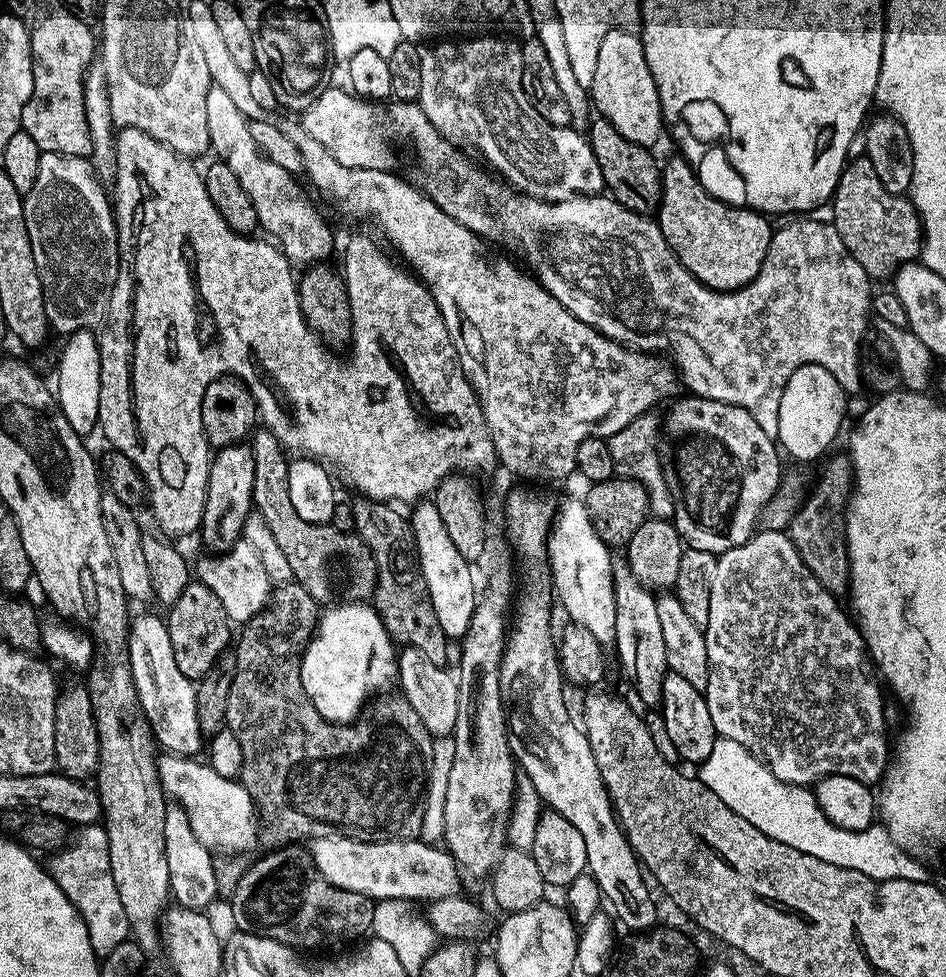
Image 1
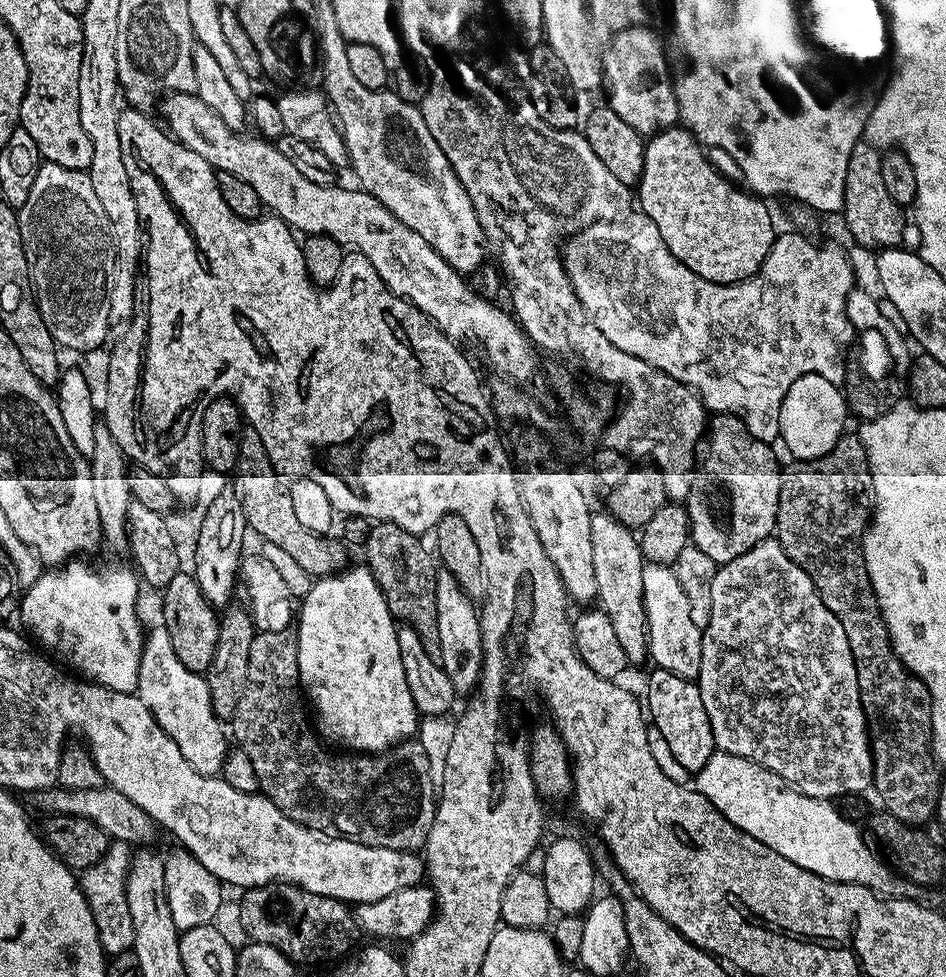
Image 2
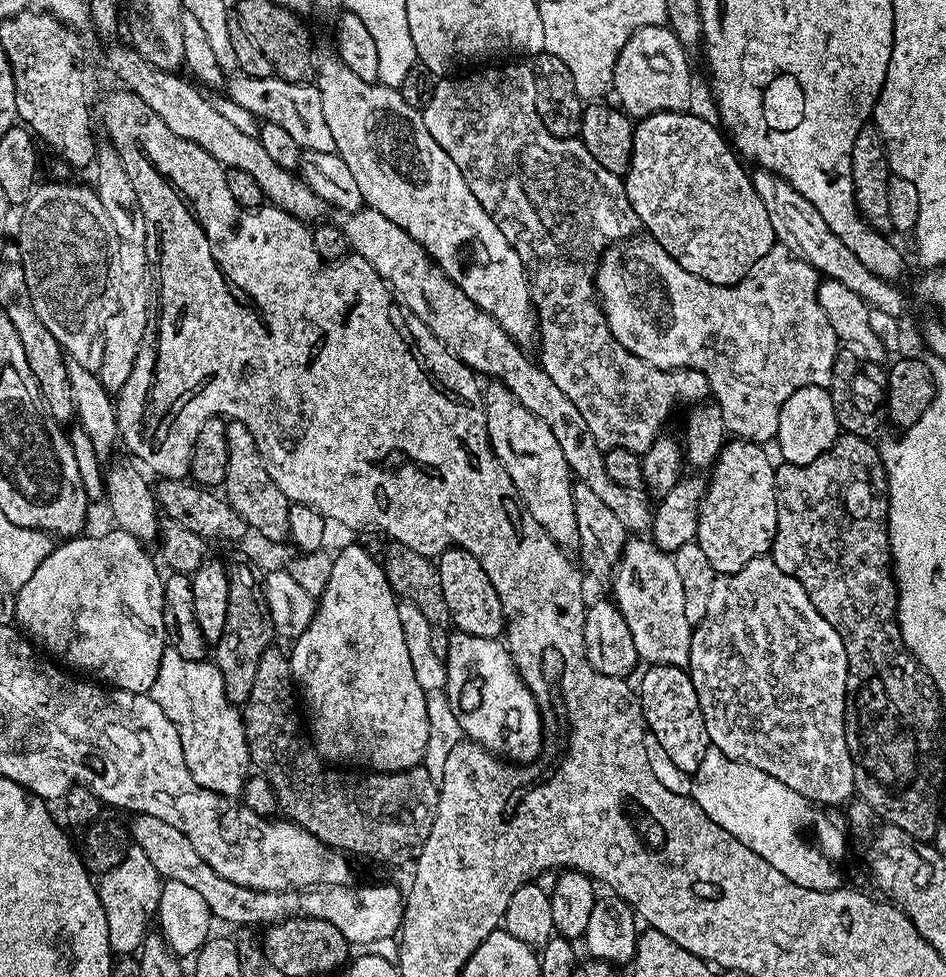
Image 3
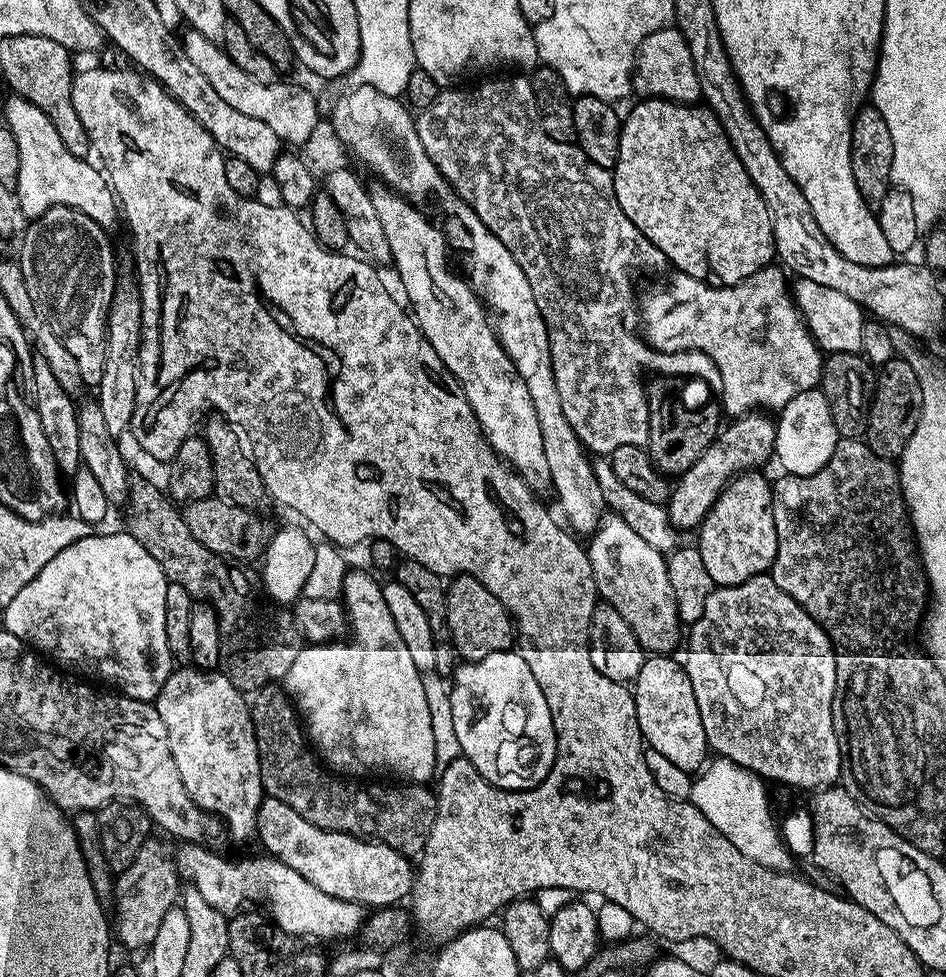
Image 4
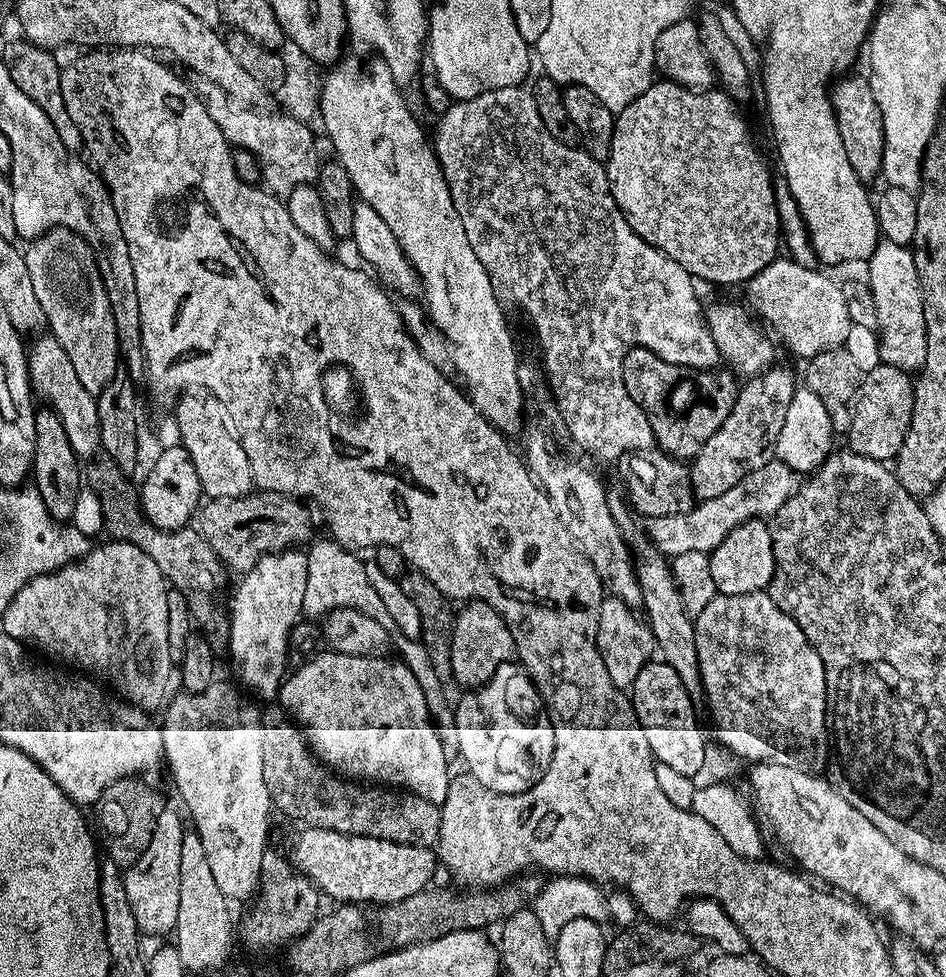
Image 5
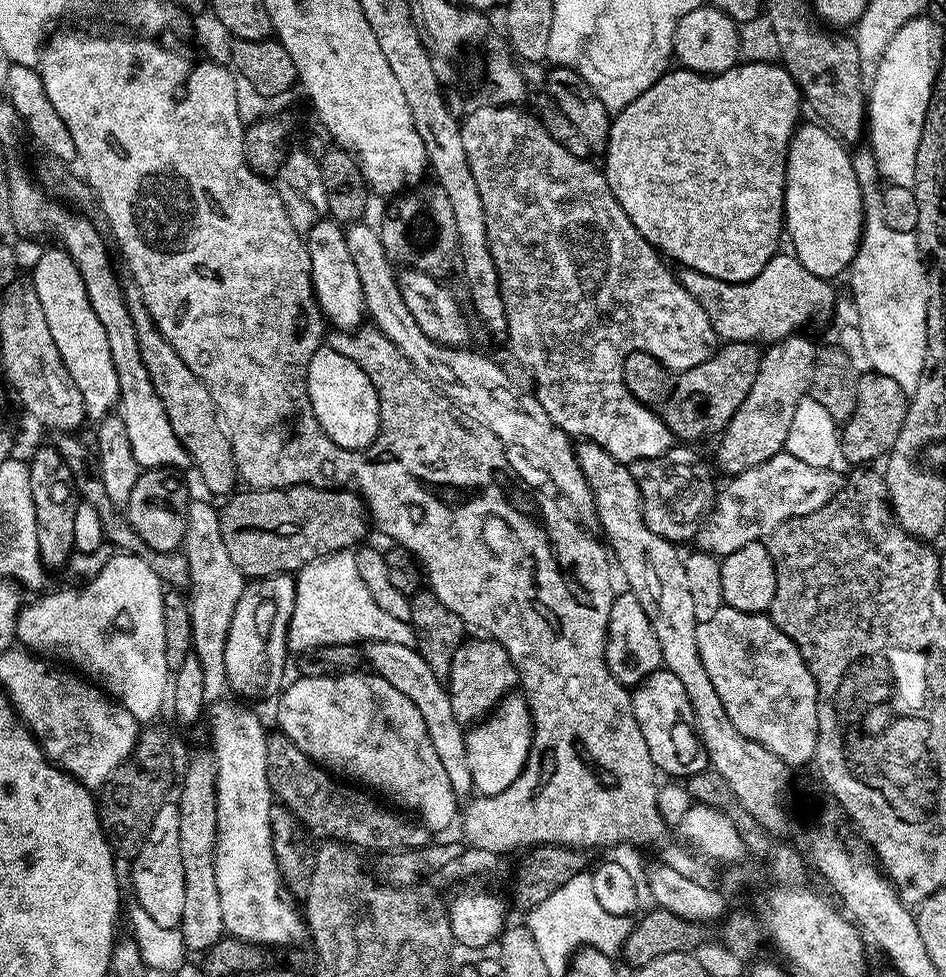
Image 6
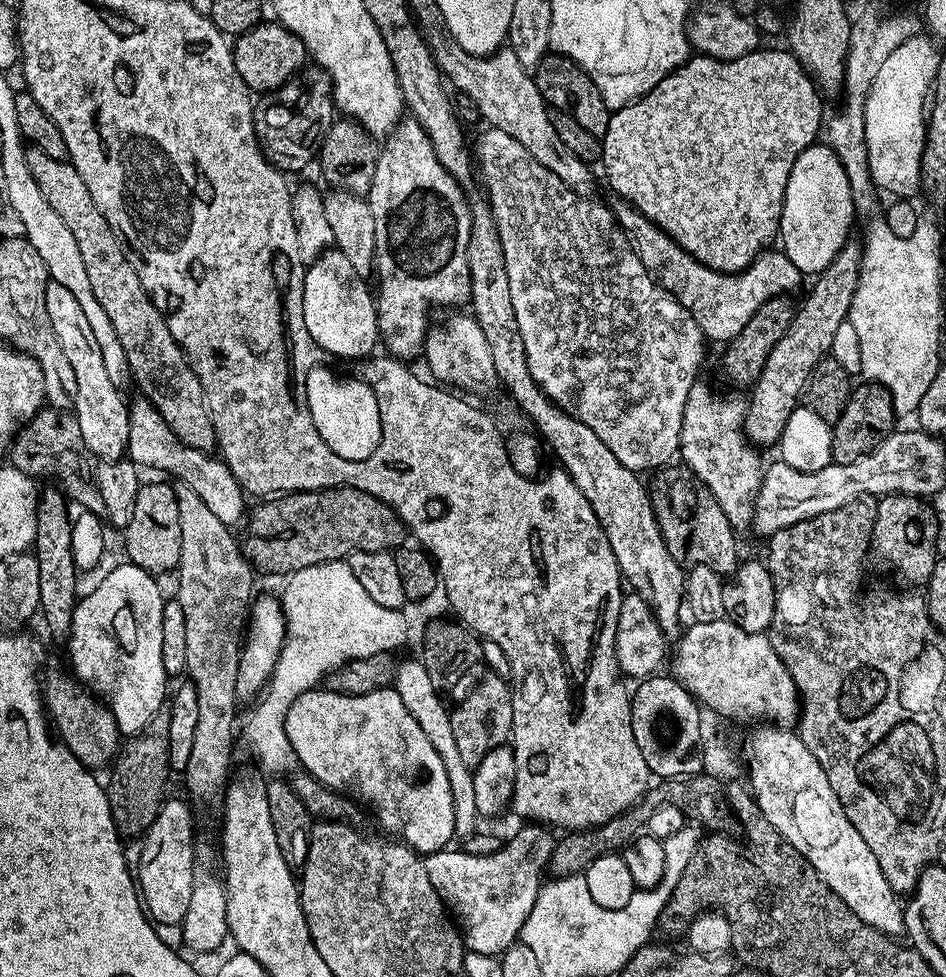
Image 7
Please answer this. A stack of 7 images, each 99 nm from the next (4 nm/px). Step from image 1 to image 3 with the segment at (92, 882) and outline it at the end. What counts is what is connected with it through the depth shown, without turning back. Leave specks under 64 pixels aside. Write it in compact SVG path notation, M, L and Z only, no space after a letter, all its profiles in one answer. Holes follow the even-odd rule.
M135 846L124 853L122 862L114 870L103 873L98 880L102 910L106 910L108 941L117 957L131 956L141 951L145 936L149 935L148 919L153 919L160 904L162 877L150 866L150 858Z

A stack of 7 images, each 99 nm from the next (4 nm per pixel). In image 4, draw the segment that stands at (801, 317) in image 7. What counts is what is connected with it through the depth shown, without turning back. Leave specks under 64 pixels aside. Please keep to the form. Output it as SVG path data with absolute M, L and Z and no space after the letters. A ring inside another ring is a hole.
M757 410L749 412L747 416L738 416L731 421L732 425L725 427L723 431L717 435L712 441L711 446L702 454L702 458L698 458L698 462L694 462L694 466L690 466L690 470L686 470L682 475L671 485L670 495L667 502L668 517L670 522L677 530L684 528L699 529L704 520L708 517L708 512L714 506L714 502L720 497L722 489L728 485L735 476L742 472L751 472L759 469L760 464L764 464L774 456L776 446L776 420L771 415L765 414L763 411Z

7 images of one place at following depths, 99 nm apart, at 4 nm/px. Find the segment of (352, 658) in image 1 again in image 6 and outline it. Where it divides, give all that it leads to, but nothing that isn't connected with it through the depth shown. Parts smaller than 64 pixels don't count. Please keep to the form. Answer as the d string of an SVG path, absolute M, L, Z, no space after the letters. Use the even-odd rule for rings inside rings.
M371 670L302 676L301 680L294 681L292 685L289 683L275 701L276 720L280 723L278 728L286 738L292 740L299 750L321 767L336 774L345 772L349 781L367 786L376 794L385 792L393 800L388 799L393 805L416 812L415 819L432 834L446 831L455 820L457 823L458 797L450 786L450 778L446 778L446 769L442 767L434 746L430 746L430 734L426 734L426 722L422 722L418 706L414 706L414 702L410 702L402 690L394 690L386 678L377 676Z

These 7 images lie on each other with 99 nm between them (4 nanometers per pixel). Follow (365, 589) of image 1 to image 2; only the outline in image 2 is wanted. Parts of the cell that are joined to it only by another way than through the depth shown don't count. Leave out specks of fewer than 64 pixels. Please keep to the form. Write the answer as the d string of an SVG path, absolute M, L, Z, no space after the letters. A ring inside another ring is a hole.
M251 426L245 427L240 434L240 459L236 462L235 471L241 472L241 476L234 481L234 487L242 502L244 523L261 536L264 544L273 544L278 546L278 550L286 550L286 554L290 554L290 558L294 558L294 562L298 562L298 566L314 578L339 573L349 563L344 553L345 545L339 539L331 540L331 535L311 532L298 522L289 489L280 473L273 469L258 430Z

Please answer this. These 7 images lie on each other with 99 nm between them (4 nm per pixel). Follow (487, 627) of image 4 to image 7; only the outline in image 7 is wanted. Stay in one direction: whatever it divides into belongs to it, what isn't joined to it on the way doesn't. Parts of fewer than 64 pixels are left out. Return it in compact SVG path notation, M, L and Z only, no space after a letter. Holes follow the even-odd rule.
M493 674L485 675L473 686L472 693L457 708L451 709L454 742L462 754L462 762L466 762L466 766L471 769L475 769L476 764L482 762L486 754L490 754L490 750L507 745L512 734L512 689L509 681Z

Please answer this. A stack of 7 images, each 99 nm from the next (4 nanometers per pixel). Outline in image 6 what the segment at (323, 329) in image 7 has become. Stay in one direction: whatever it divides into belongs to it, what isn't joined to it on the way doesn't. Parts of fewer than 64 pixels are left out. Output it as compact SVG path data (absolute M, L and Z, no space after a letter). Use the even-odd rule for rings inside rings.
M321 218L306 234L308 253L310 254L310 270L312 271L312 292L316 296L316 305L320 307L320 315L329 325L340 330L355 330L361 327L366 316L362 282L358 282L358 270L354 267L354 258L350 258L350 249L346 247L345 229L331 218Z

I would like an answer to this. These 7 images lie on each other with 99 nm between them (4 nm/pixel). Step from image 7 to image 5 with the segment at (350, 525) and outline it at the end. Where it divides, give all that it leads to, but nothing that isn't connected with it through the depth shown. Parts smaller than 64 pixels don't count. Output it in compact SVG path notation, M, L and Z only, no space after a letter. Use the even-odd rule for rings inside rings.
M256 490L247 496L239 496L233 500L208 500L198 512L198 531L204 541L216 551L217 556L220 557L220 563L224 565L225 569L232 571L233 568L238 572L237 574L245 574L262 557L283 552L293 546L307 545L313 539L312 516L303 507L307 508L297 497L263 490Z

